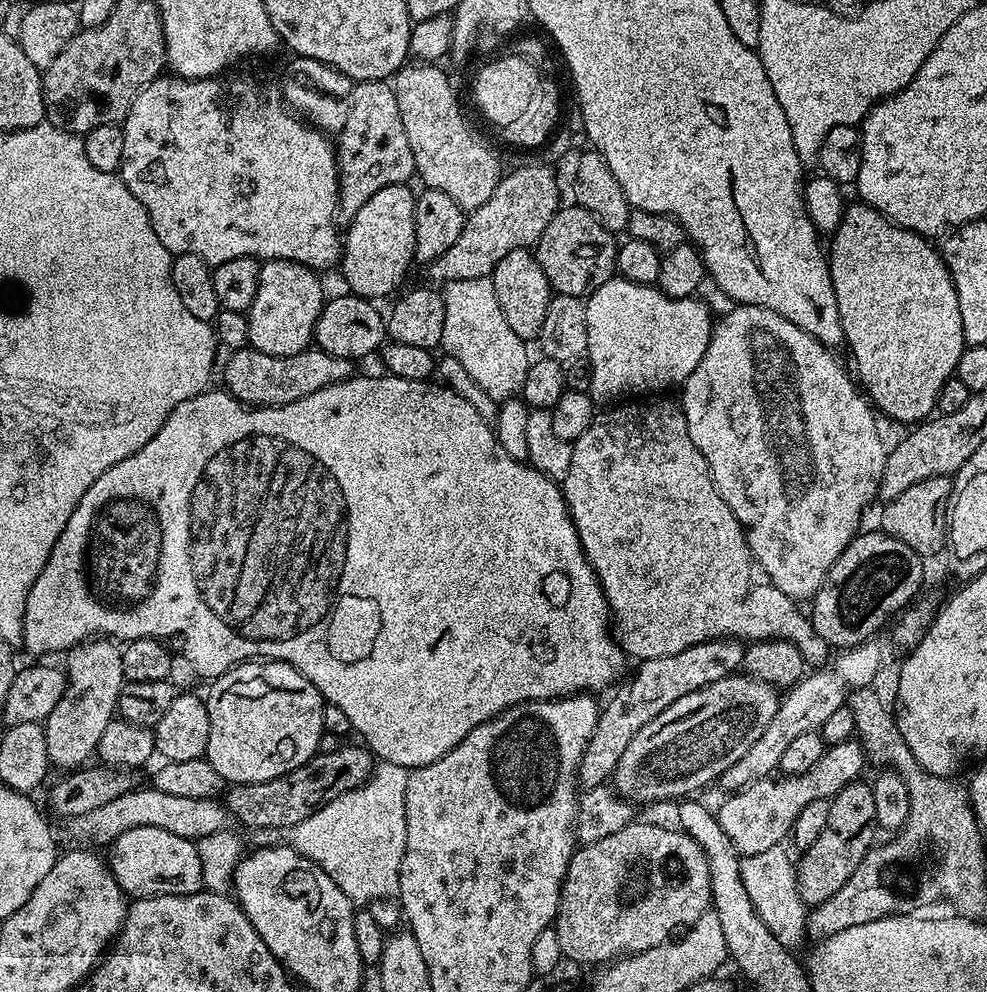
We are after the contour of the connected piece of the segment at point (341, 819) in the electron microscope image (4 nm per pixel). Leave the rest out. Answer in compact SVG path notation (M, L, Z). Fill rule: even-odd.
M397 764L375 765L372 776L361 788L350 790L334 802L322 806L302 822L287 829L287 847L298 854L310 858L332 881L346 894L353 905L367 906L373 900L387 900L395 897L400 891L400 867L406 850L406 782L409 769Z

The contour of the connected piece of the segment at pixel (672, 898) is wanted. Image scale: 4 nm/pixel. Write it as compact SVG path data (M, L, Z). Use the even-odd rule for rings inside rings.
M633 822L618 830L618 834L606 834L606 838L598 838L598 842L590 842L573 851L554 921L558 946L562 946L565 961L604 966L635 956L637 952L667 944L673 934L691 928L704 912L709 911L711 876L706 854L686 831L672 828Z

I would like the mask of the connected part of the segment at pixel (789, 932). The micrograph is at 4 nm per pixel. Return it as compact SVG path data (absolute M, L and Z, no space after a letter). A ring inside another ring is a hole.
M784 846L771 848L762 850L762 854L740 856L739 859L742 883L758 918L765 923L778 942L789 950L796 950L800 943L805 943L808 917L806 905L798 894L796 864L788 857L786 849Z

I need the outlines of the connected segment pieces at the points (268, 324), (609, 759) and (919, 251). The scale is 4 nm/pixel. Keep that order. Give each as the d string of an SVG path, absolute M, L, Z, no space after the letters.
M265 260L258 274L258 294L246 313L248 342L262 354L289 356L313 343L316 323L326 303L324 288L313 269L293 260Z
M725 638L690 646L690 650L682 650L682 654L666 654L666 658L639 661L632 677L630 672L627 679L611 693L612 701L600 709L594 734L582 754L579 787L584 790L601 787L618 766L618 758L622 758L626 746L630 746L634 734L638 734L646 722L658 718L666 706L678 702L678 698L686 698L686 694L694 694L694 690L702 690L702 686L710 686L710 682L737 675L744 663L744 650L745 645L741 641Z
M863 202L849 203L844 209L844 214L840 218L840 225L835 232L831 233L832 252L828 256L828 269L830 278L834 286L834 294L838 298L838 314L842 318L842 330L844 331L844 344L852 351L852 360L856 363L855 375L862 385L869 401L881 413L885 412L892 420L897 420L900 424L915 426L933 415L938 390L948 381L956 371L958 358L962 358L965 350L964 331L962 330L962 310L958 306L958 294L952 281L952 276L948 272L948 265L944 263L944 257L939 251L931 248L929 241L921 236L919 232L911 232L909 228L902 228L895 224L893 220L883 216L877 208L870 207Z

